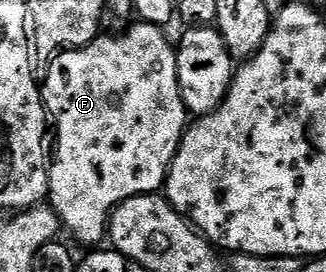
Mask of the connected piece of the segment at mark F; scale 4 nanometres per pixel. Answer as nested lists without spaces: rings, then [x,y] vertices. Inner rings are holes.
[[[137,21],[136,26],[132,26],[129,30],[124,30],[121,34],[108,34],[105,33],[103,36],[98,36],[90,44],[80,47],[79,50],[62,50],[51,62],[47,63],[46,70],[48,70],[48,75],[42,78],[42,97],[44,99],[44,108],[48,111],[51,121],[54,123],[54,134],[56,130],[56,155],[53,153],[50,158],[50,165],[48,167],[48,198],[50,199],[51,209],[56,211],[57,218],[60,219],[61,227],[65,231],[69,230],[78,241],[84,246],[95,247],[97,244],[95,242],[105,241],[106,235],[108,233],[108,219],[111,218],[113,210],[120,205],[121,202],[130,200],[131,198],[137,198],[139,194],[155,194],[161,189],[168,181],[168,169],[172,167],[172,161],[176,155],[176,149],[180,146],[180,139],[184,137],[184,131],[190,122],[190,115],[188,109],[184,106],[184,101],[182,100],[182,92],[180,91],[180,85],[178,84],[178,64],[176,63],[176,46],[173,43],[168,43],[168,38],[163,29],[159,26],[151,26],[145,22]]]

